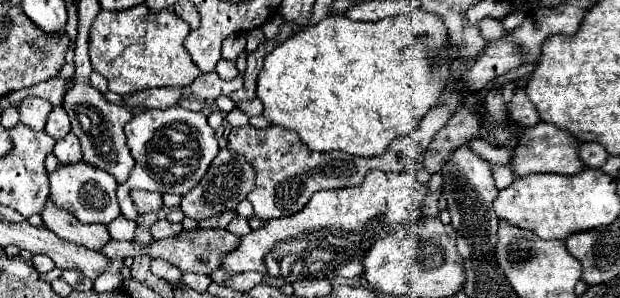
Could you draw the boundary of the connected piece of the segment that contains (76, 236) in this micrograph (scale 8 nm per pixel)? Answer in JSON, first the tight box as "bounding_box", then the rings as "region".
{"bounding_box":[41,198,111,250],"region":[[[47,198],[45,208],[41,210],[41,220],[59,238],[63,238],[67,242],[73,242],[73,244],[79,244],[79,246],[87,246],[91,250],[101,250],[105,246],[105,242],[111,240],[105,226],[79,222],[73,214],[67,214],[65,210],[59,210],[51,202],[51,198]]]}

